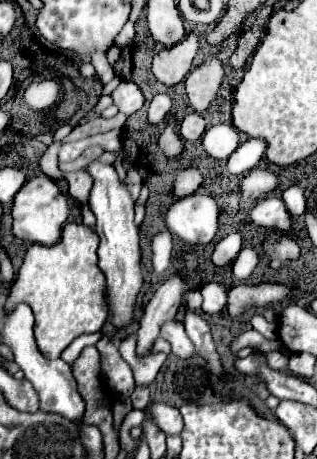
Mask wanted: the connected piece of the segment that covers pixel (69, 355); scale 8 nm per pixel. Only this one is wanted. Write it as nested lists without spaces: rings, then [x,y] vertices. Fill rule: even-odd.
[[[101,331],[79,336],[62,352],[60,358],[72,365],[85,347],[95,345],[101,337]]]

